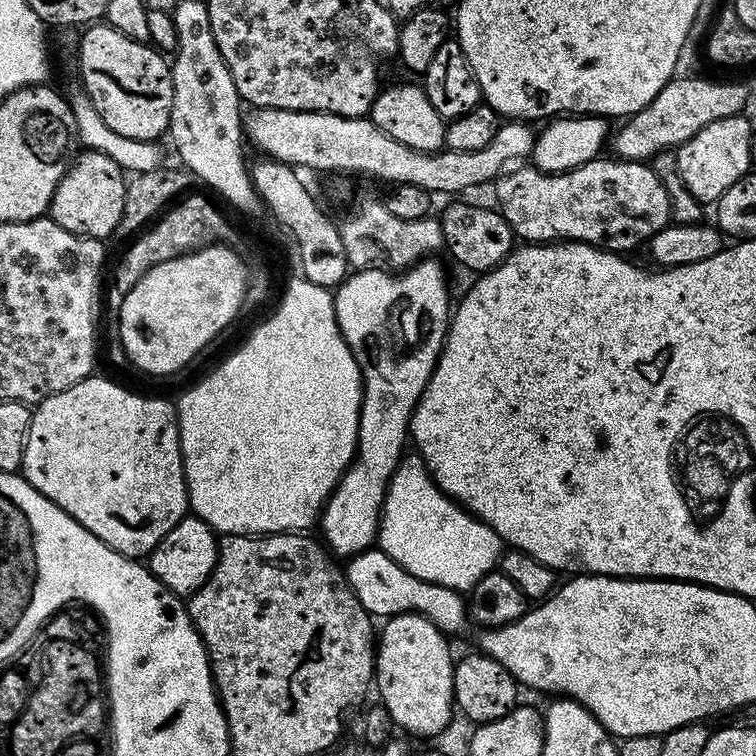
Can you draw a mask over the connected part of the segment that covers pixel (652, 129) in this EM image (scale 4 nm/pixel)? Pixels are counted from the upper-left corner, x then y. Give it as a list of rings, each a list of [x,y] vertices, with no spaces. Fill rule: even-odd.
[[[673,77],[642,111],[623,123],[617,136],[611,137],[610,148],[612,144],[613,153],[621,160],[651,161],[657,152],[679,148],[710,122],[739,115],[747,98],[745,88],[736,82]]]

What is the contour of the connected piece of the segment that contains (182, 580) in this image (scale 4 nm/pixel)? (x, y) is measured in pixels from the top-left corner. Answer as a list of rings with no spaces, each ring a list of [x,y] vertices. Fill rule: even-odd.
[[[188,514],[170,530],[170,534],[166,534],[166,538],[162,538],[162,542],[158,542],[153,552],[148,553],[146,567],[162,586],[172,591],[173,596],[190,598],[208,581],[219,556],[217,533],[204,520]]]

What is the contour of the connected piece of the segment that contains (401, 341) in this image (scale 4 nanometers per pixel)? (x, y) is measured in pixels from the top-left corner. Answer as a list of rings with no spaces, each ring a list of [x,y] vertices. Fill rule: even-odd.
[[[436,258],[417,260],[415,264],[395,274],[391,271],[377,271],[375,267],[361,268],[353,271],[353,276],[346,277],[341,282],[340,289],[335,289],[336,321],[346,346],[350,346],[358,362],[360,382],[364,390],[364,397],[360,400],[356,459],[344,471],[343,478],[336,483],[336,489],[324,503],[324,511],[320,513],[318,521],[318,528],[324,531],[323,543],[337,557],[359,556],[361,552],[369,551],[377,543],[380,513],[384,511],[384,495],[388,493],[388,484],[392,480],[392,475],[396,473],[396,467],[402,463],[406,455],[404,443],[407,445],[410,440],[412,411],[430,382],[436,363],[440,360],[440,352],[444,348],[444,337],[448,334],[450,308],[444,304],[432,304],[432,296],[428,293],[428,287],[432,284],[432,272],[438,271],[439,268],[440,264]],[[376,292],[380,296],[389,292],[392,300],[376,300]]]

